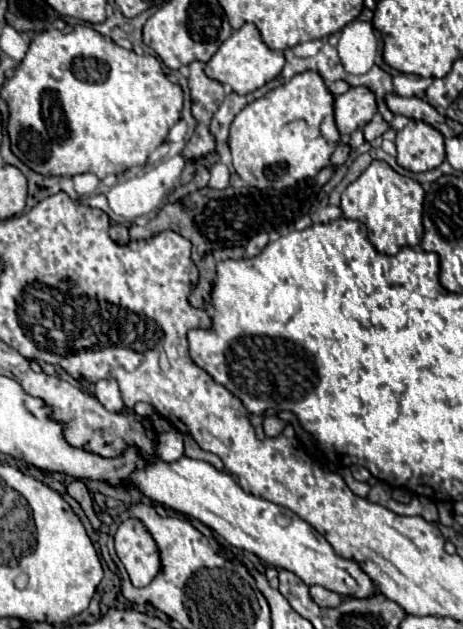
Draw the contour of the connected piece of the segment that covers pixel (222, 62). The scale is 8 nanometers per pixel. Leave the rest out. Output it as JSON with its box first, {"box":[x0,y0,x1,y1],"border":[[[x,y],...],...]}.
{"box":[205,24,285,94],"border":[[[245,24],[243,28],[235,30],[213,54],[213,58],[205,66],[205,74],[221,84],[229,84],[237,94],[249,94],[257,88],[265,86],[269,80],[277,78],[283,70],[285,56],[277,50],[271,50],[263,40],[255,24]]]}

